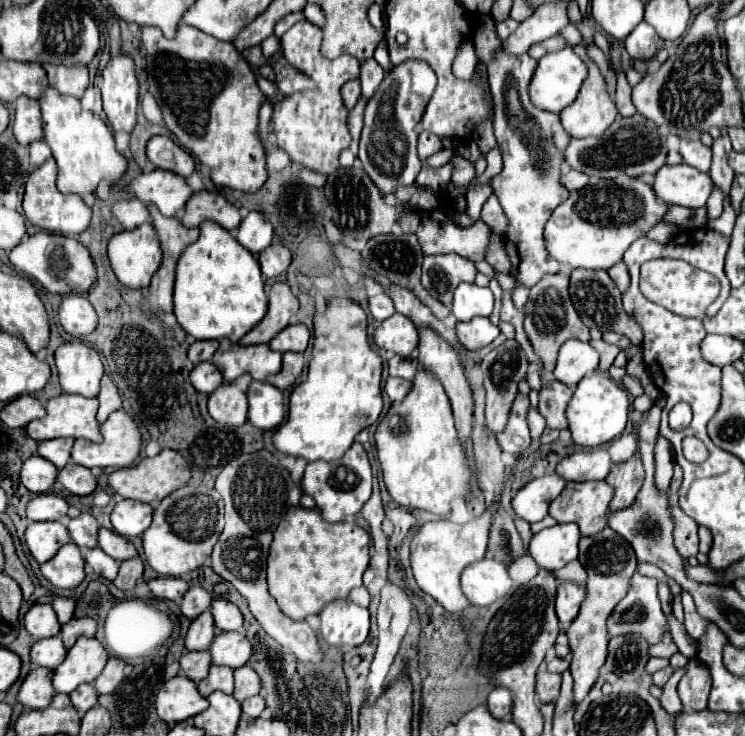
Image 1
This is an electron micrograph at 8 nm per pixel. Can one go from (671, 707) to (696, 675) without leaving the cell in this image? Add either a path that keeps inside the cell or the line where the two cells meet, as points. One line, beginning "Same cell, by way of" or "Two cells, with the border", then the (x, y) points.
Two cells, with the border (684, 709), (683, 703), (681, 702), (681, 699), (678, 695), (678, 685), (681, 681), (681, 678), (685, 675), (685, 668)

